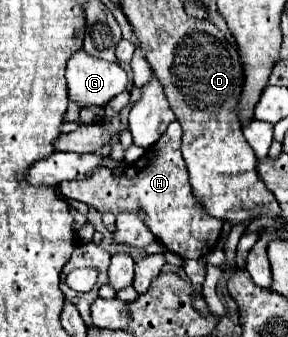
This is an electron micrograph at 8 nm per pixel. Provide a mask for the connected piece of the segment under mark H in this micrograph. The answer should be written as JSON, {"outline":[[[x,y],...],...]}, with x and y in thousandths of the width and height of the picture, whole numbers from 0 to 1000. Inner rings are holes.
{"outline":[[[608,356],[587,368],[566,409],[524,433],[469,487],[448,487],[434,510],[406,528],[378,499],[330,499],[288,534],[233,534],[205,546],[205,564],[247,588],[274,593],[351,635],[365,629],[469,629],[503,623],[497,659],[524,682],[545,718],[573,730],[573,742],[628,760],[635,772],[698,772],[712,766],[760,712],[774,659],[719,641],[705,617],[684,605],[677,582],[663,576],[656,534],[649,534],[649,493],[628,469],[628,368]]]}

